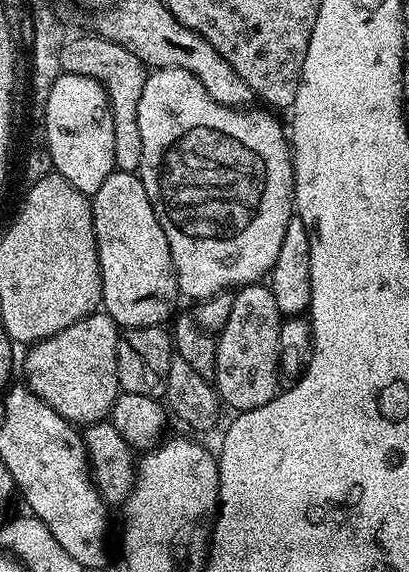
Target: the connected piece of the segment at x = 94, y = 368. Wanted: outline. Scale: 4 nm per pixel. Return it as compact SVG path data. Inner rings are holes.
M94 313L75 321L49 339L32 344L25 355L24 382L55 413L74 425L102 422L112 412L119 394L117 336L119 328L107 313Z

